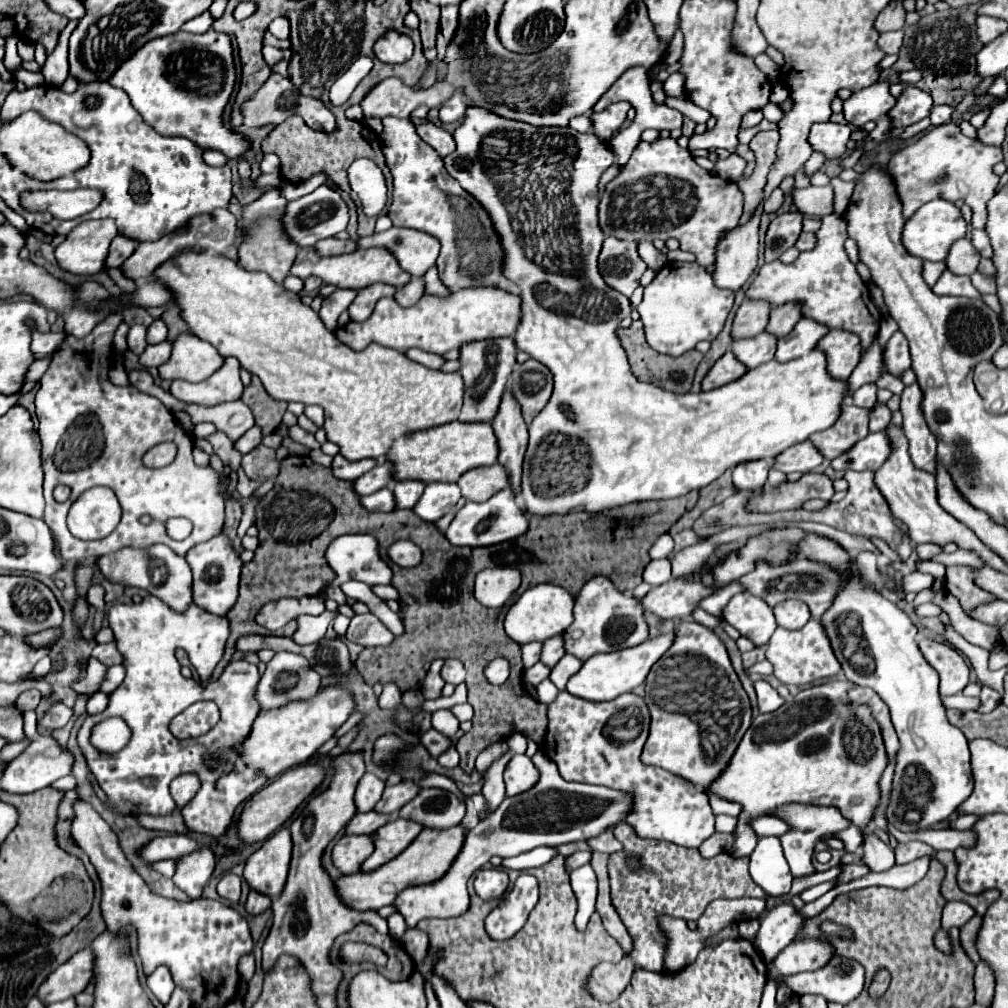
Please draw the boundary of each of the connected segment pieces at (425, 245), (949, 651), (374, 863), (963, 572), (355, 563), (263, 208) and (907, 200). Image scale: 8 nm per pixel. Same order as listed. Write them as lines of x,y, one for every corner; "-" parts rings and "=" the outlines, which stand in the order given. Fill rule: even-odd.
392,227
384,233
374,233
370,237
362,237
358,247
388,247
398,259
400,267
408,271
412,277
422,277
436,261
440,243
436,237
416,231
416,229
400,229
=
922,639
920,651
940,675
940,695
942,697
956,695
968,685
970,669
966,665
966,673
962,673
962,659
958,661
958,651
954,647
948,647
946,643
938,643
932,639
=
392,819
390,823
386,823
386,827
380,827
378,831
374,831
372,839
374,839
374,853
364,861
362,871
372,871
380,865
384,865
386,861
394,859
398,853
402,853
412,841
414,837
422,831
422,825
406,821
406,819
=
968,565
946,567
946,591
960,601
960,607
970,615
976,607
996,601
990,591
982,591
974,583
974,569
=
340,535
326,549
326,561
336,571
334,580
326,586
339,587
350,579
366,585
388,585
392,569
378,553
378,541
372,535
=
272,189
272,191
264,193
260,199
256,199
254,203
250,203
248,207
244,207
242,221
240,221
248,229
248,235
250,235
248,241
242,243
242,247
238,249
240,265
246,267
246,271
268,273
274,279
274,283
284,281
284,277
290,273
290,267
298,253
298,247
286,239
286,235
282,233
282,227
280,227
280,217
284,213
284,207
286,207
286,199
280,197
278,189
=
950,121
934,127
916,143
896,151
888,163
888,171
898,187
906,219
932,199
948,199
952,203
964,201
972,209
976,229
982,229
986,225
986,203
994,197
998,185
998,175
992,173
998,161
1002,161
1000,147
988,147
978,139
964,137
960,127

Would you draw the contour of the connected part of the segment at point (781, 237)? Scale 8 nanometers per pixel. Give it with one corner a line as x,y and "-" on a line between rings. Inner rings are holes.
780,213
772,219
766,231
766,261
776,261
784,251
794,247
798,235
802,233
802,215
800,213

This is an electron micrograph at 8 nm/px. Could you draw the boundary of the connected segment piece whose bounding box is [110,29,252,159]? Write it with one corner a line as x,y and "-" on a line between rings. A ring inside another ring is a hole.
208,29
202,35
178,31
178,35
168,35
166,39
154,39
140,47
122,67
118,67
116,75
110,77
110,85
120,87
128,93
134,109
142,115
142,119
160,135
180,135
194,141
200,149
216,149
222,151
228,159
240,159
246,151
252,149
252,141
230,127
224,127
224,109
230,99
230,93
236,83
236,65
232,55
232,43
226,33
218,33

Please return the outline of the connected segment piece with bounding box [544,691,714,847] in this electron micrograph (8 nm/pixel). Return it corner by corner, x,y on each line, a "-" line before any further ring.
562,691
556,701
548,705
548,721
548,741
544,739
544,753
558,765
560,775
566,781
606,785
612,789
634,793
634,811
628,815
626,821
636,827
638,835
648,839
664,839
682,847
700,847
704,839
714,835
714,813
708,805
708,795
696,785
682,781
678,775
668,773
660,767
648,767
640,761
640,753
650,727
650,713
640,695
624,693
606,703
592,703

